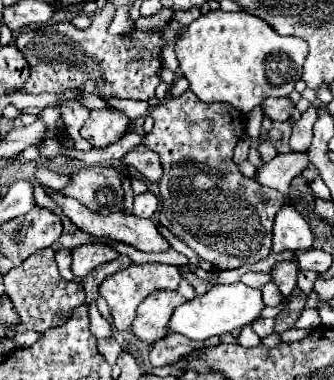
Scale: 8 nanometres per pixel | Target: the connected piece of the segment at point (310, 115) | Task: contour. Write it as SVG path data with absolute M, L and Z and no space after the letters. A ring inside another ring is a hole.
M310 107L306 113L302 113L298 117L298 121L294 123L294 129L292 129L292 137L290 137L290 147L294 151L306 151L310 147L314 123L316 123L316 107Z

